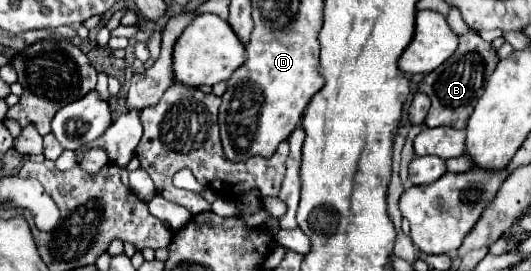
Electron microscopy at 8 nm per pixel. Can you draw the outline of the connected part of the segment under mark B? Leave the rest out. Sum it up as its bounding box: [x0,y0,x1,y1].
[419,29,499,129]

